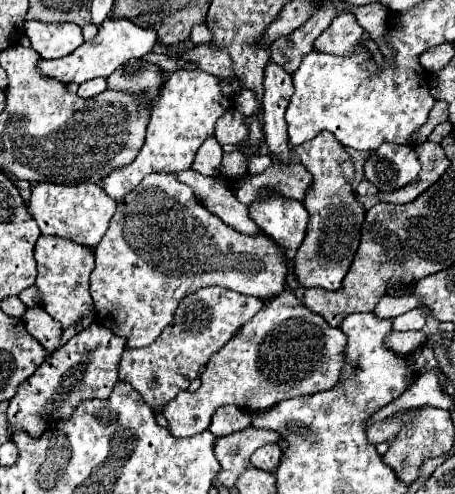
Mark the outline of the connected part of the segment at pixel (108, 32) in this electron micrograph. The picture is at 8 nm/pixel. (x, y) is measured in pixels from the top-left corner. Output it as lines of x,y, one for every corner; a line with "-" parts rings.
106,18
106,22
100,26
98,34
94,36
92,42
84,42
70,56
64,56
64,58
40,59
38,69
48,76
58,78
64,84
70,84
70,82
82,84
86,80
100,78
100,76
108,78
118,66
128,62
132,56
144,56
144,54
152,52
156,40
158,40
158,36
154,34
154,30
144,30
126,18

